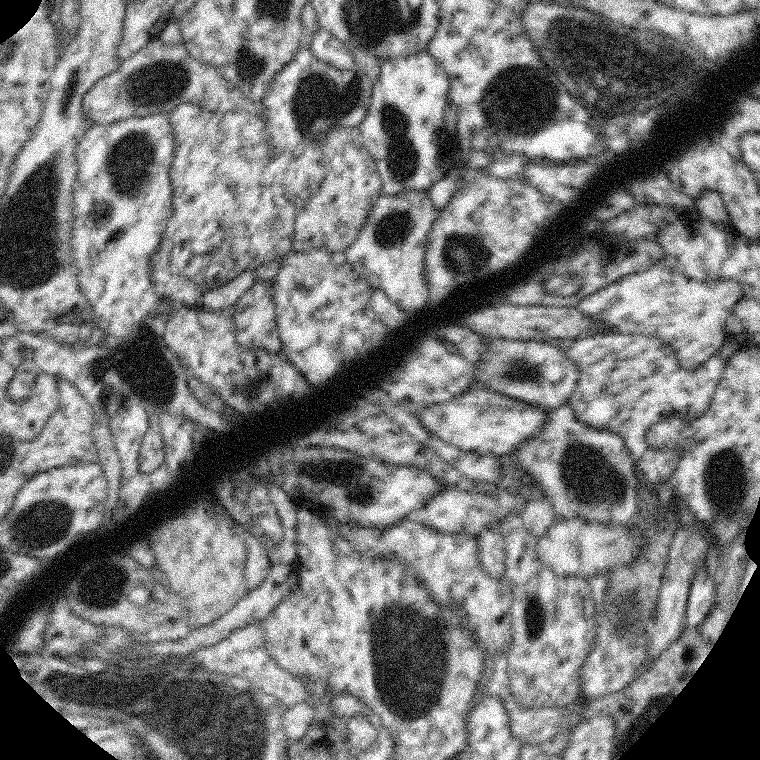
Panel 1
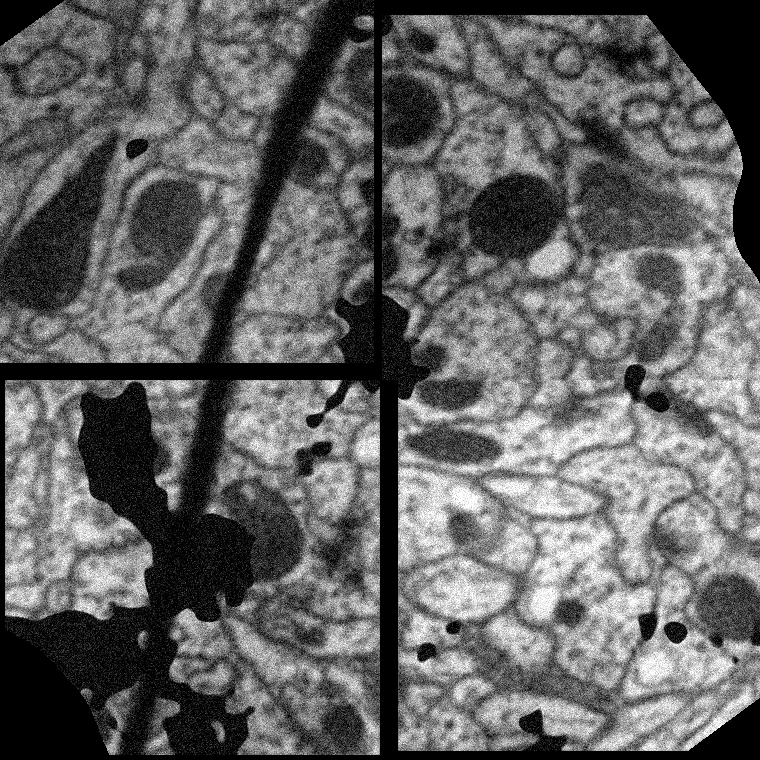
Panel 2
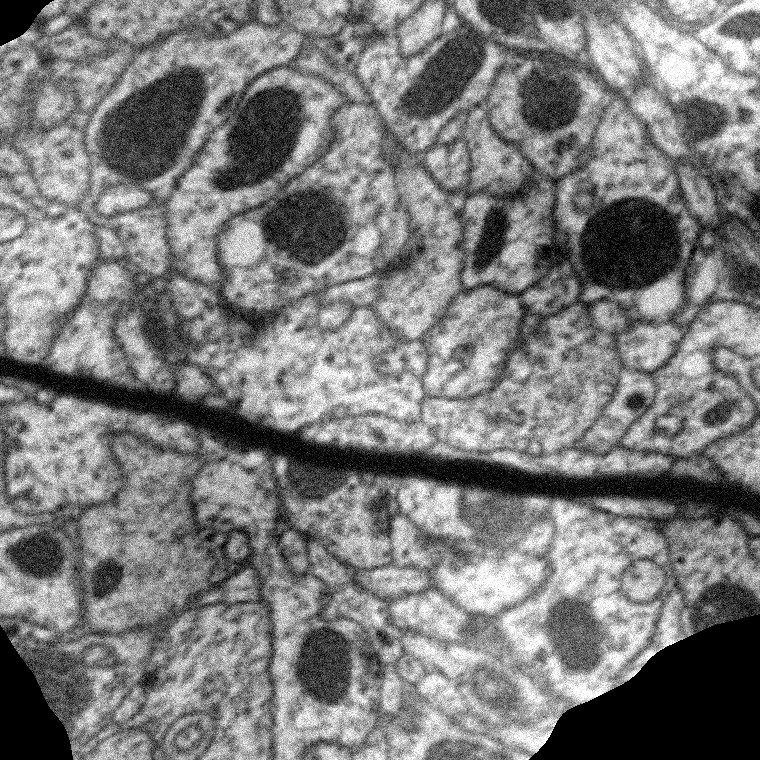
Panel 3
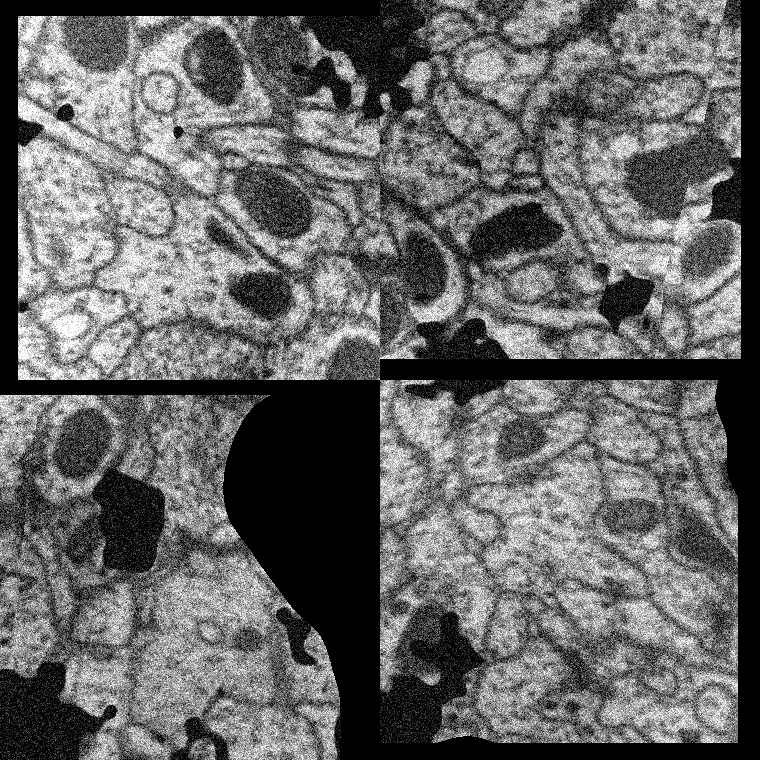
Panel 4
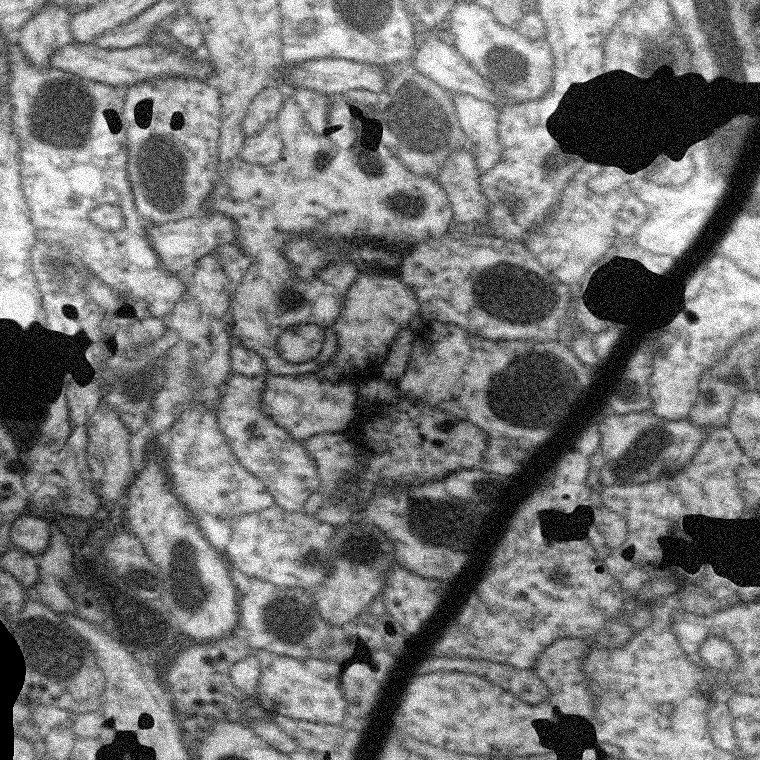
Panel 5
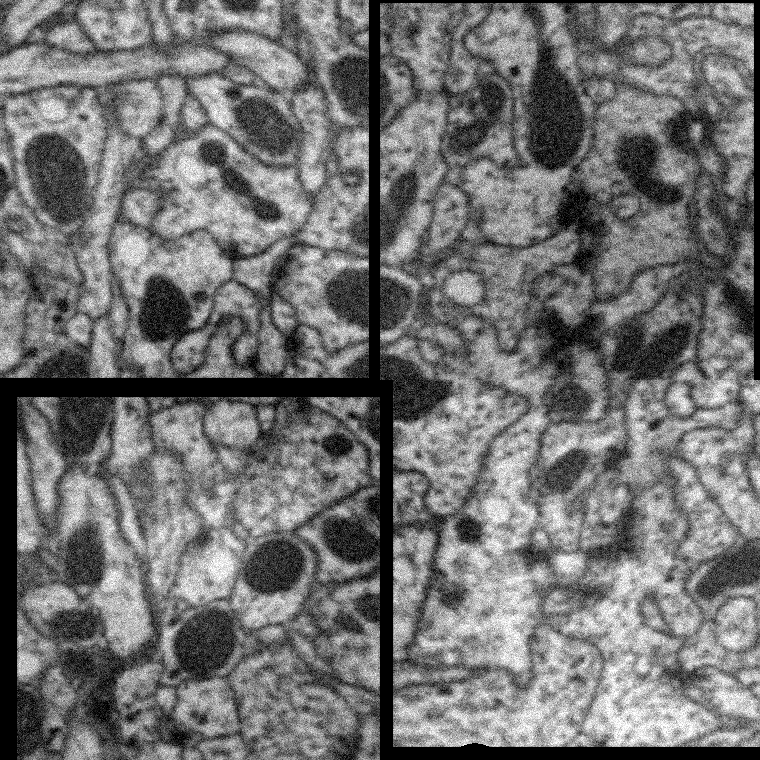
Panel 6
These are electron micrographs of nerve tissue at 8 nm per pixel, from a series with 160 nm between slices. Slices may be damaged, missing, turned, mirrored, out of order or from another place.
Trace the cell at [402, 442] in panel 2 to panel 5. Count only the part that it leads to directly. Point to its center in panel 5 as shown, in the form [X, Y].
[339, 176]

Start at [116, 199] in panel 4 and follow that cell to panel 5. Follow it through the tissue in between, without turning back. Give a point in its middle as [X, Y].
[267, 149]

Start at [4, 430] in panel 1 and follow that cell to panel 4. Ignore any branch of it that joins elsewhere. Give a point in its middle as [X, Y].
[550, 532]

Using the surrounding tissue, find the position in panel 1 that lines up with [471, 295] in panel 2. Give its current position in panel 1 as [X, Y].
[493, 186]

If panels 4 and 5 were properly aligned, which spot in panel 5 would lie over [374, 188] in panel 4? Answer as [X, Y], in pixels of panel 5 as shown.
[539, 128]

